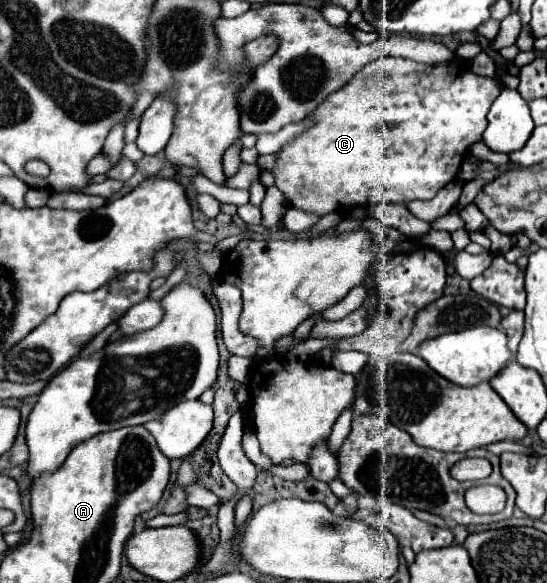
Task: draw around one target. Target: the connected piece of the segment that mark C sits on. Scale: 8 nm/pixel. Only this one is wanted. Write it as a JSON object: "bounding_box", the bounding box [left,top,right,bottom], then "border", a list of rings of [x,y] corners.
{"bounding_box":[271,58,501,216],"border":[[[377,58],[357,72],[341,90],[329,94],[325,104],[309,116],[313,124],[275,154],[277,164],[271,170],[275,186],[293,208],[317,216],[349,206],[431,200],[457,176],[469,146],[481,140],[489,106],[499,92],[501,84],[497,80],[479,76],[465,64],[453,60],[421,64],[407,58]]]}

